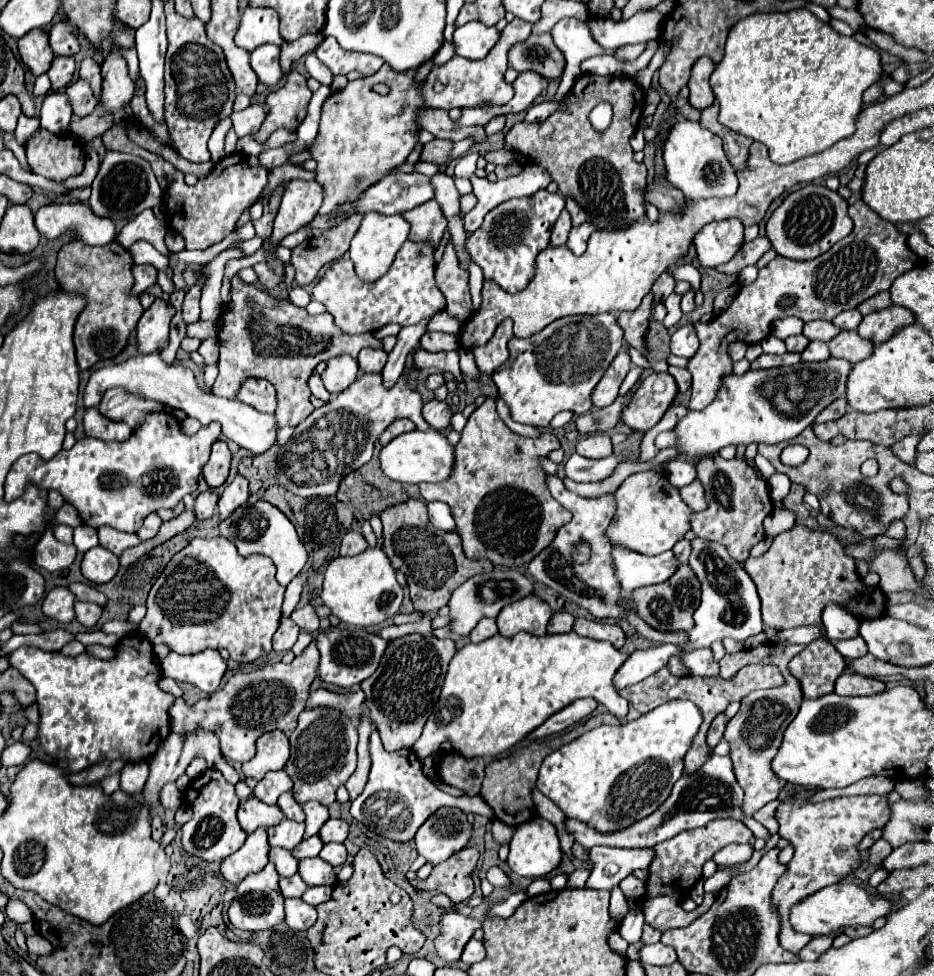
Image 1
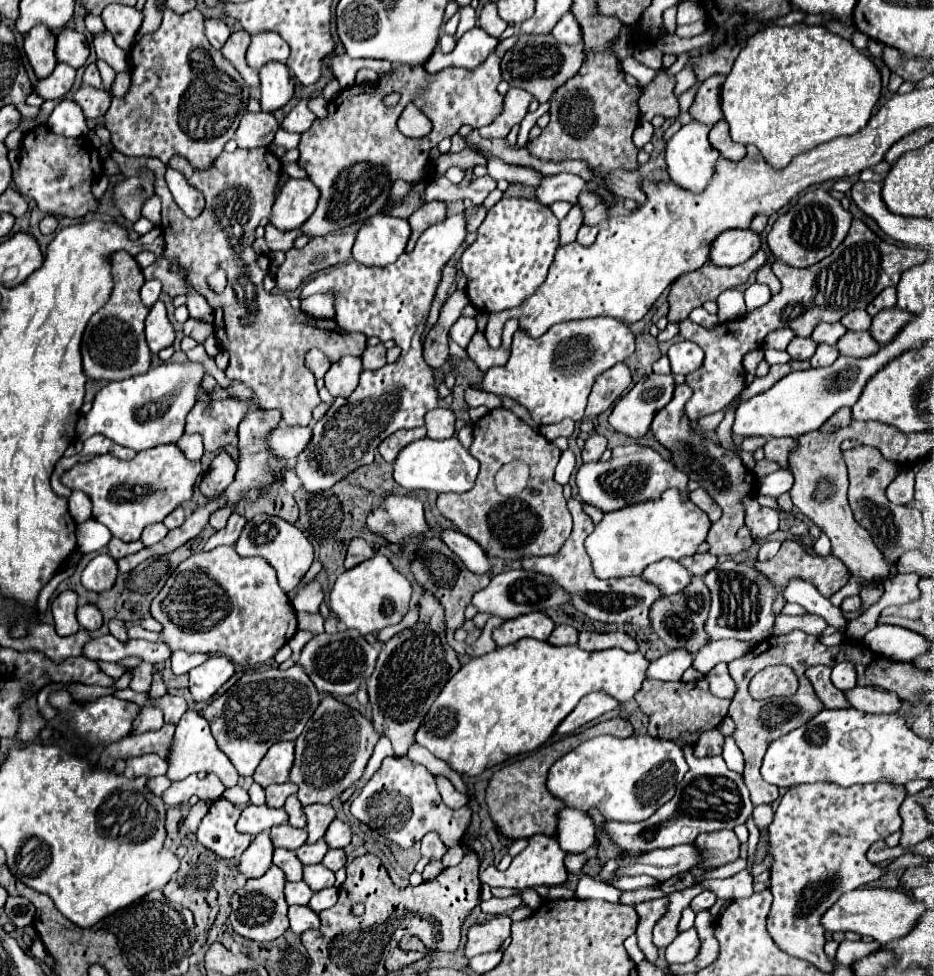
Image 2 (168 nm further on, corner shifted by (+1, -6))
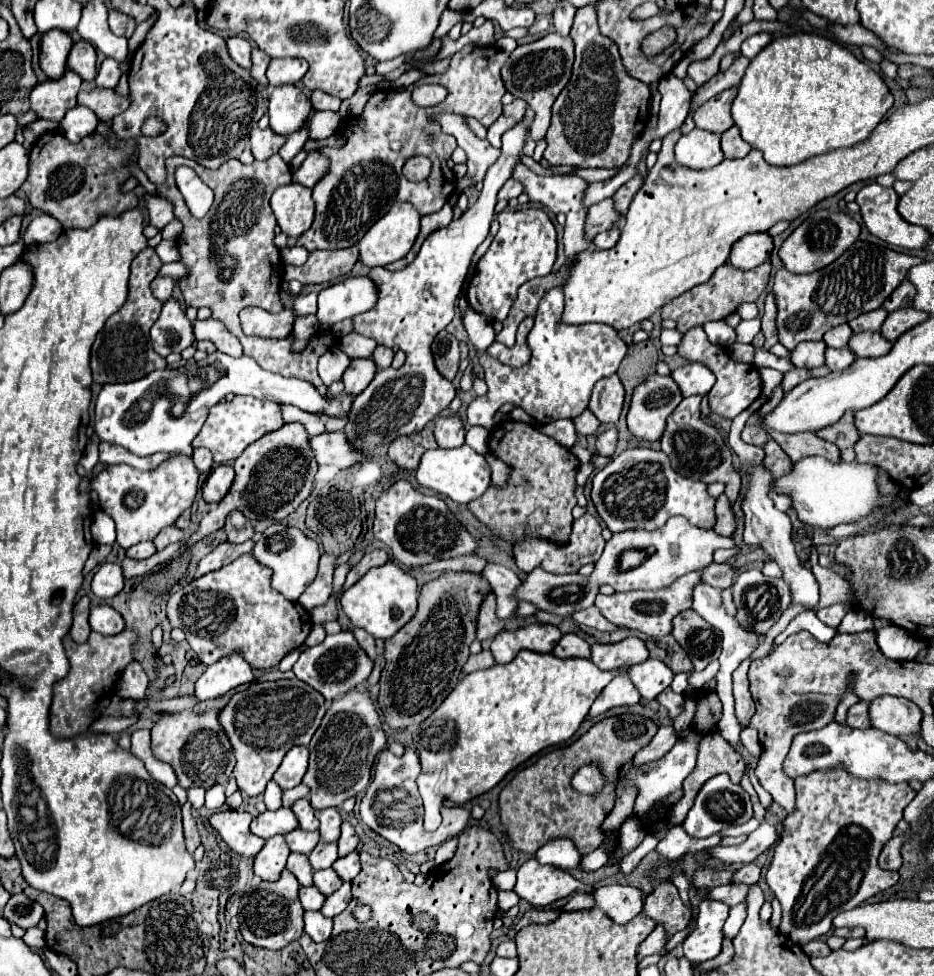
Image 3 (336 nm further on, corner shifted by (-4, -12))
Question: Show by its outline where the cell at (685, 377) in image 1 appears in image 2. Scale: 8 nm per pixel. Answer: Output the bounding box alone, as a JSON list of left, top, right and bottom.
[651,384,755,556]

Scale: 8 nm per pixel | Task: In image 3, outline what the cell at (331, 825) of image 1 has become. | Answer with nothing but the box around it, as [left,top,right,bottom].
[338,822,358,856]

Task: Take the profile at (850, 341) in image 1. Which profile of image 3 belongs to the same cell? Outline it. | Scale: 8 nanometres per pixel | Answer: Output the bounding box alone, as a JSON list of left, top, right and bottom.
[848,332,892,358]

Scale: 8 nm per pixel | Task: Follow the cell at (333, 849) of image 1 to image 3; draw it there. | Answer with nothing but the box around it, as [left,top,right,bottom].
[332,852,360,882]

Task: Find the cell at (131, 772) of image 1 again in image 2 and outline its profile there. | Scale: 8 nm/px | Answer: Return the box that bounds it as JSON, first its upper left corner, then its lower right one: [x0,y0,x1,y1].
[147,776,171,796]

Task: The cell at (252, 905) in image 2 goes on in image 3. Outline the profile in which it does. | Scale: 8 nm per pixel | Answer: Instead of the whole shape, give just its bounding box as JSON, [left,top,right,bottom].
[238,870,304,950]

